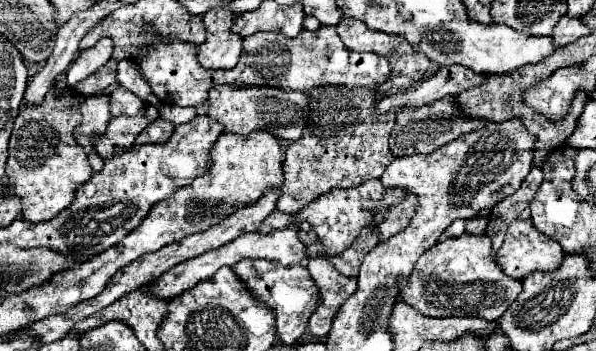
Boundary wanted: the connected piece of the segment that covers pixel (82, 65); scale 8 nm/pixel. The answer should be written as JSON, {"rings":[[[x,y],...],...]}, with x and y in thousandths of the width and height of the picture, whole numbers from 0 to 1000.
{"rings":[[[169,111],[163,128],[136,145],[133,162],[116,185],[109,208],[112,242],[122,248],[143,219],[156,214],[163,197],[169,197],[186,168],[186,145],[190,145],[190,123],[183,111]]]}

